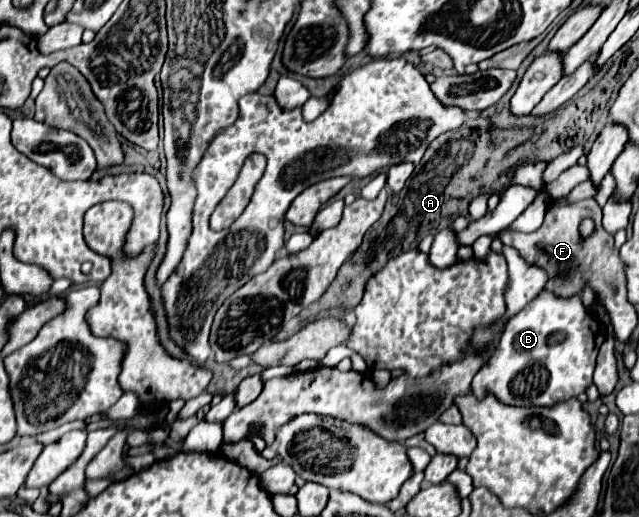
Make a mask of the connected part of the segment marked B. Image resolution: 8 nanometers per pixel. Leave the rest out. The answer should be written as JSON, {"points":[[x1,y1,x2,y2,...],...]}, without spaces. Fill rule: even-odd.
{"points":[[539,293,531,305,521,309,509,323,501,335,499,347,491,355,491,359,483,365,483,369,473,377,471,391,477,401,487,395,495,395,505,405,515,407,551,407,559,401,577,397,593,383,595,359,597,359,597,333,593,331,593,323,597,323,589,311,583,307,581,297,561,299,553,293]]}

